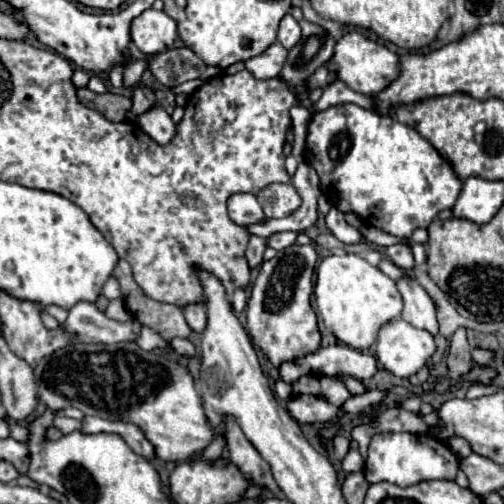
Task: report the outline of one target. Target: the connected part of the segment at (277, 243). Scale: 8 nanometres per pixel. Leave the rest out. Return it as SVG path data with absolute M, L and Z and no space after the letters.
M278 232L278 234L270 236L270 238L266 238L266 244L268 244L270 248L274 248L274 250L284 250L284 248L288 248L290 244L294 244L296 236L298 236L296 232Z

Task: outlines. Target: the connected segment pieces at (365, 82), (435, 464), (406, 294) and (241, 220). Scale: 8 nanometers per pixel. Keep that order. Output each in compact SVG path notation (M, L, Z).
M348 32L336 42L334 54L326 62L326 66L330 68L330 72L336 72L338 80L344 80L352 90L362 92L362 94L376 94L384 90L392 80L396 80L398 68L400 68L398 56L394 52L390 52L378 42L364 38L358 32Z
M386 432L372 436L368 446L368 458L364 466L366 480L370 484L390 482L396 486L412 486L422 480L454 480L458 472L458 458L452 450L426 434L410 434L410 432Z
M404 276L402 280L396 282L398 290L404 298L404 310L402 318L410 322L412 326L430 332L432 336L438 334L438 320L436 320L436 310L432 298L426 294L426 290L412 278Z
M234 194L228 200L228 216L238 224L238 226L248 226L264 220L262 206L258 204L258 198L254 194Z

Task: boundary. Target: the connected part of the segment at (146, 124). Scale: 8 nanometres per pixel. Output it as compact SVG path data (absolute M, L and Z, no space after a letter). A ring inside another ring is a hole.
M154 106L150 112L138 116L138 126L160 146L166 146L174 138L176 124L162 106Z

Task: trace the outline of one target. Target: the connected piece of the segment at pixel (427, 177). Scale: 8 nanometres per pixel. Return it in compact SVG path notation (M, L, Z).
M338 104L312 116L306 134L306 156L320 176L322 194L340 212L352 212L366 224L400 238L412 236L416 228L426 228L440 210L452 208L462 190L462 182L450 164L414 128L356 104Z

